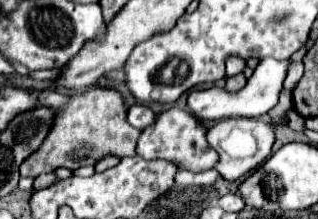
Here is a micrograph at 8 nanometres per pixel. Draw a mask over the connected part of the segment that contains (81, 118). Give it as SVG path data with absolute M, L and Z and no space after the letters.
M96 88L88 90L86 94L74 94L68 104L58 108L58 120L54 130L46 136L40 150L32 152L22 162L22 174L28 178L36 178L38 174L52 172L58 166L76 170L80 166L94 166L98 158L106 154L114 156L134 156L136 140L140 130L132 128L126 122L126 106L122 96L114 88Z

